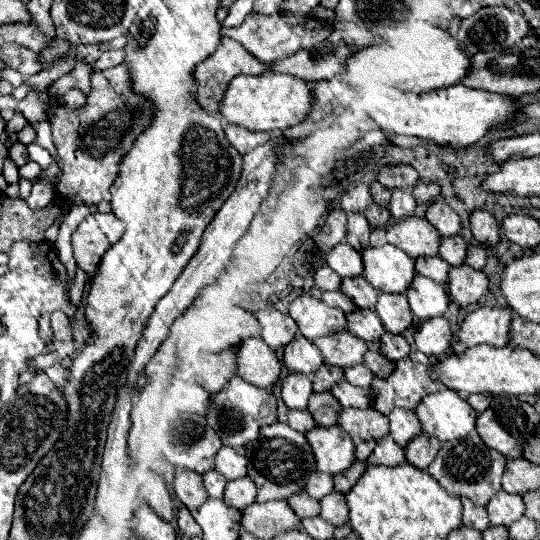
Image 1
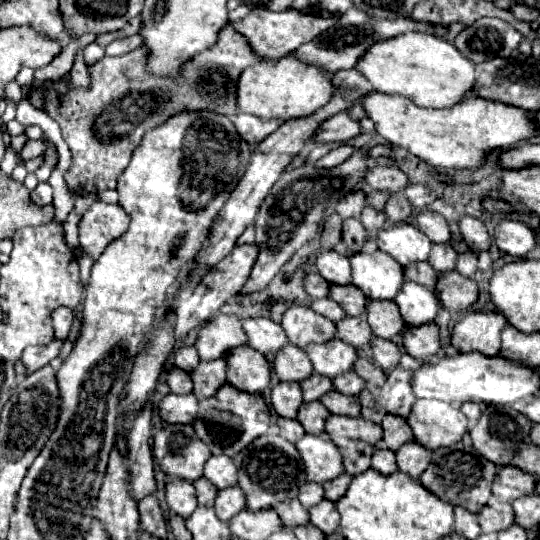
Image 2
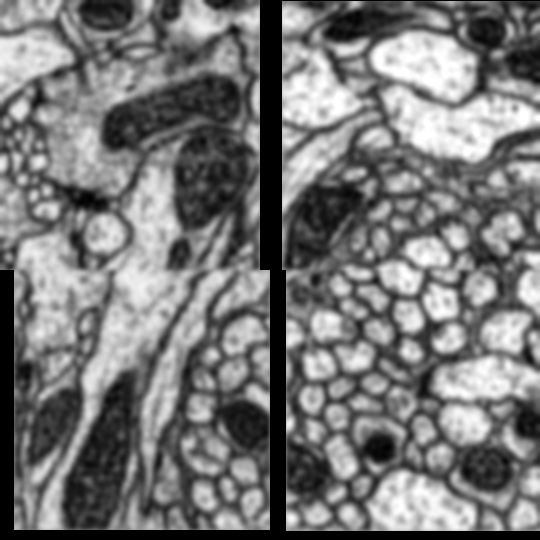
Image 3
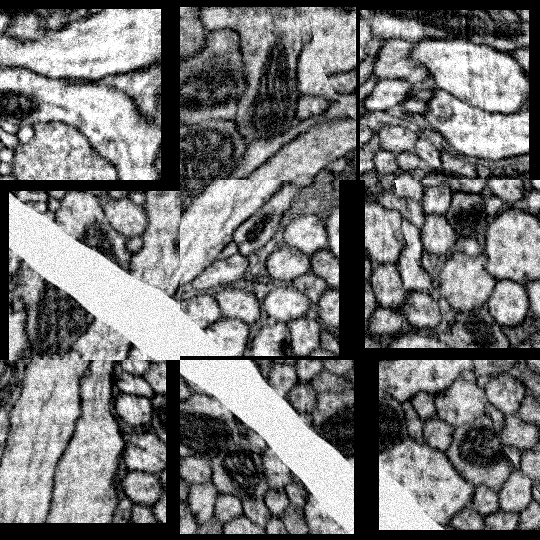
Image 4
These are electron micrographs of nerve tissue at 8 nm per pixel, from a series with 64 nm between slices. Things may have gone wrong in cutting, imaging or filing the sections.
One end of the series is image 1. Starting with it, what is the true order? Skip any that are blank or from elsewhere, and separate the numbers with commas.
1, 2, 3, 4

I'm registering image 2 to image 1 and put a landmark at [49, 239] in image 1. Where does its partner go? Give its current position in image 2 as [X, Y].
[55, 229]

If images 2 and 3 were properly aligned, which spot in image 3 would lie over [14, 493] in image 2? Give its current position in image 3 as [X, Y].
[42, 493]

